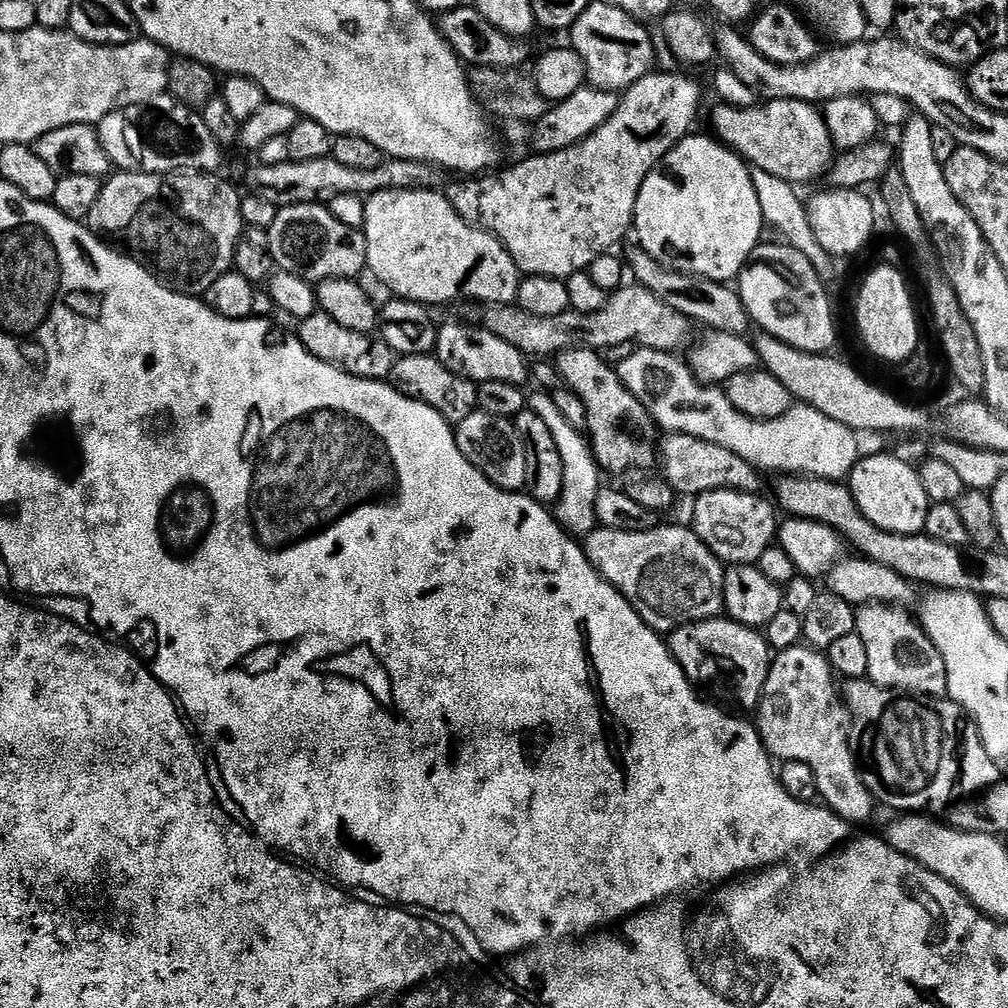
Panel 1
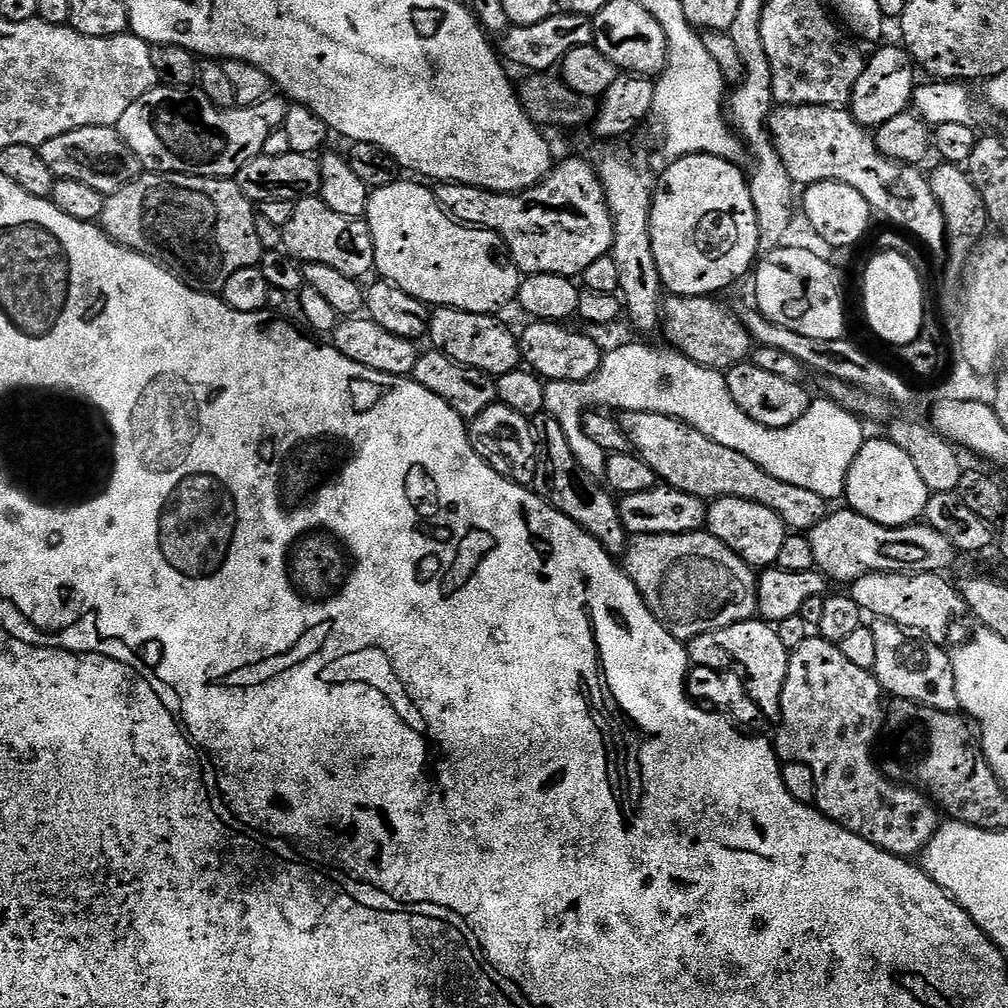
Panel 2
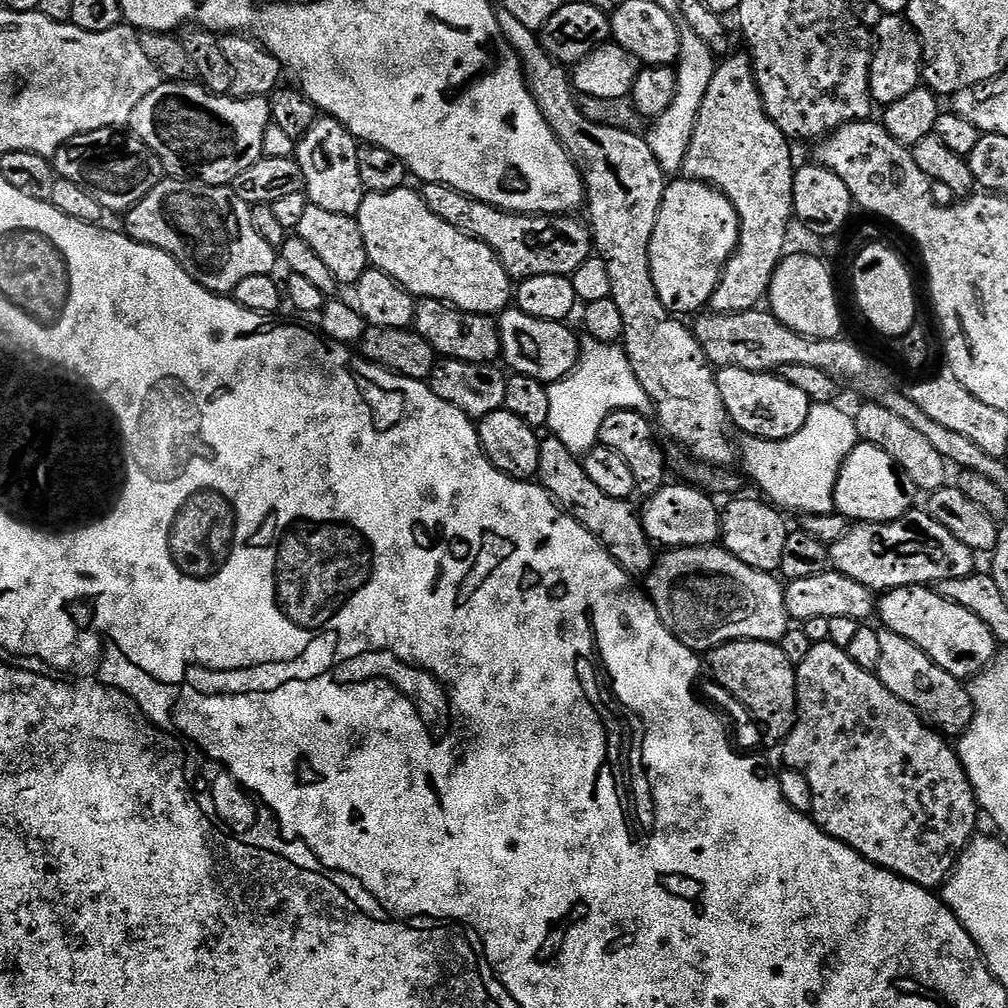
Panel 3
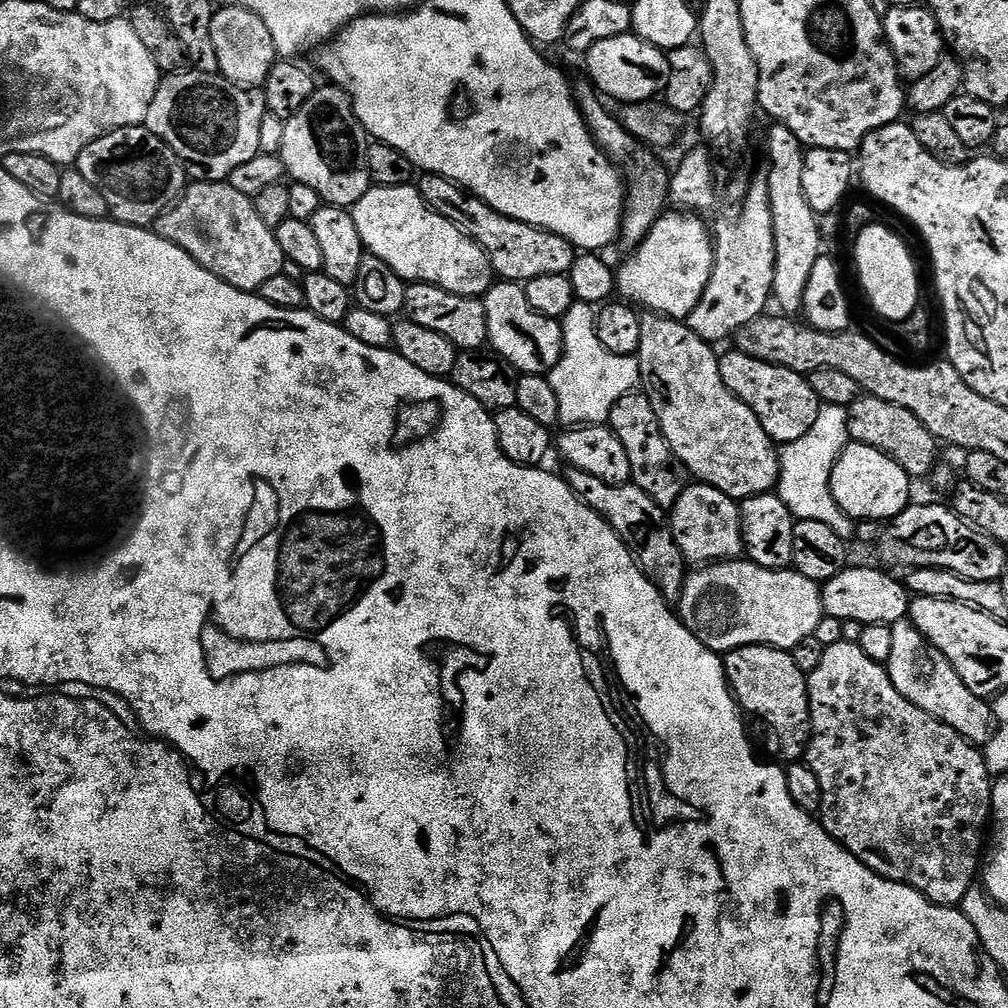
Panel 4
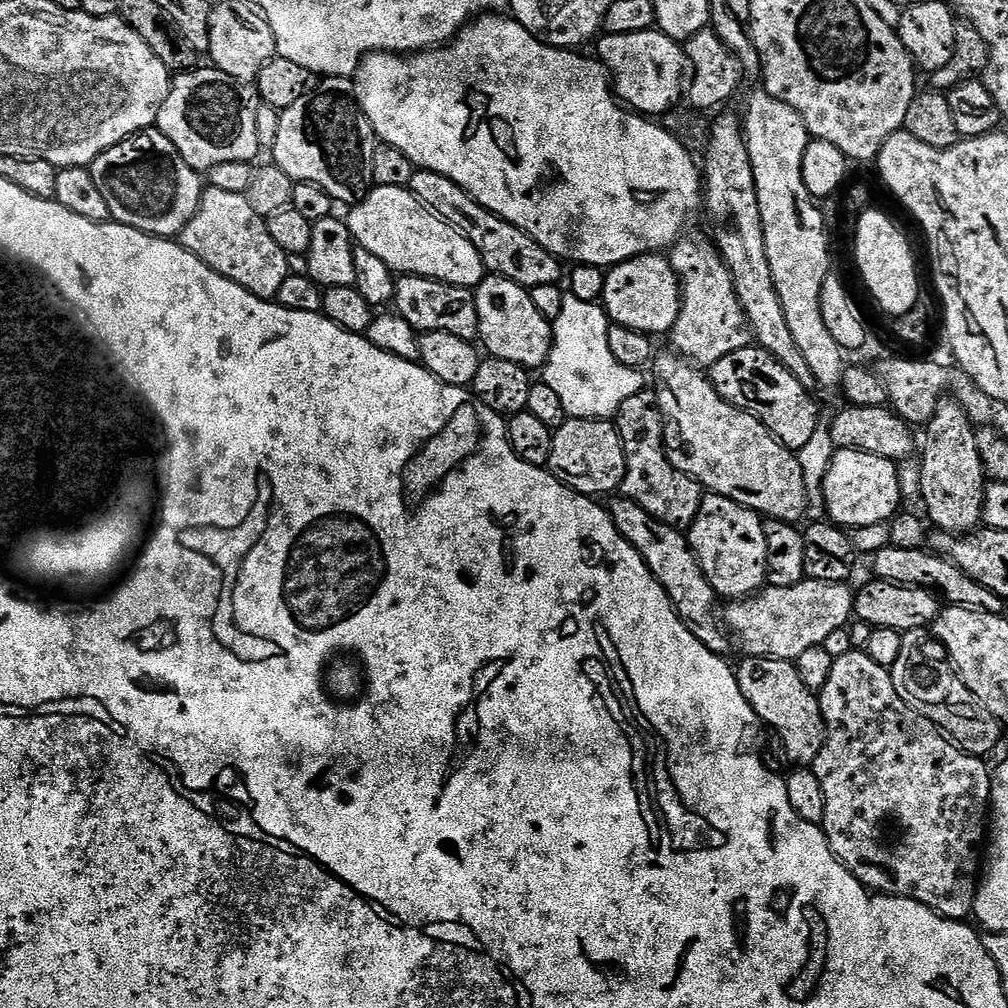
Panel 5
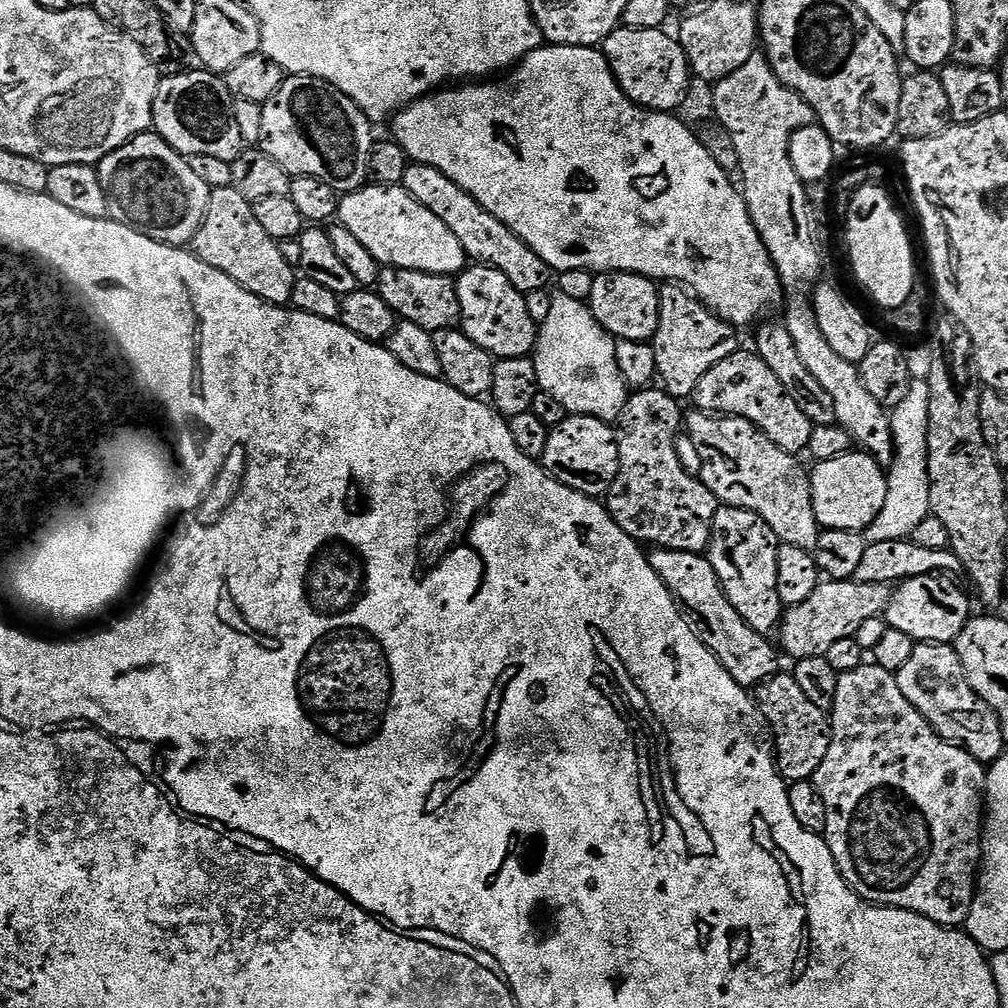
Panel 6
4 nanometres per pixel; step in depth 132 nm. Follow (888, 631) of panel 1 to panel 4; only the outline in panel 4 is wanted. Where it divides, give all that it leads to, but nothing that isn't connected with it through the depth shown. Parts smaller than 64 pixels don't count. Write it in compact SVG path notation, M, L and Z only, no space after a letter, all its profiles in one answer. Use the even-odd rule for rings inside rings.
M911 619L899 620L896 624L891 625L891 630L894 639L890 641L890 658L886 667L888 677L894 682L898 694L902 694L902 698L914 702L914 706L918 706L918 710L926 710L926 714L930 714L934 718L938 718L938 722L950 726L968 743L977 746L987 745L997 727L993 705L985 697L976 696L964 685L962 678L958 678L954 666L950 666L948 659L912 625Z

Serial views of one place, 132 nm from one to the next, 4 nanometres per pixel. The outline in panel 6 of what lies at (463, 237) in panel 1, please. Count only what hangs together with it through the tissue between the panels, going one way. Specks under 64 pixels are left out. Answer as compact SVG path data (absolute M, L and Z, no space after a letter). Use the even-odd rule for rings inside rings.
M365 186L347 193L341 199L338 220L381 266L455 277L470 260L462 242L454 238L454 230L438 214L426 210L403 186Z

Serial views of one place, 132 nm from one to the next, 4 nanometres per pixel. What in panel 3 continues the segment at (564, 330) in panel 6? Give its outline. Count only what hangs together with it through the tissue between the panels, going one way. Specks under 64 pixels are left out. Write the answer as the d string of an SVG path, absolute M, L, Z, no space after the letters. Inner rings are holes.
M591 338L582 344L580 361L576 368L560 380L548 385L550 418L547 427L564 443L566 450L583 454L591 450L600 439L602 422L620 408L644 410L650 401L642 382L634 374L623 347L600 344Z

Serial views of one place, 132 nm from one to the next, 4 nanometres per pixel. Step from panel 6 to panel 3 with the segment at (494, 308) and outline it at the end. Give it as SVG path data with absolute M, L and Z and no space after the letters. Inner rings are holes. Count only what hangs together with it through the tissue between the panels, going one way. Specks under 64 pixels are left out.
M512 306L499 313L500 346L502 360L513 373L538 378L549 385L560 380L576 368L582 351L581 337L576 337L567 327L567 323L559 320L543 320L530 318L530 314Z

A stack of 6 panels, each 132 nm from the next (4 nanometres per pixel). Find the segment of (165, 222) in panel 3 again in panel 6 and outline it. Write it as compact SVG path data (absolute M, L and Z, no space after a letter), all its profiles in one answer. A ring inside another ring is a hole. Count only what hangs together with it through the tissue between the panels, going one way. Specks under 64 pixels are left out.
M214 188L208 200L208 209L204 215L202 226L190 245L191 251L206 266L214 266L214 270L222 270L238 286L250 290L267 304L281 306L291 305L292 291L298 279L297 269L284 257L281 245L258 223L253 201L242 198L238 190L230 188Z

